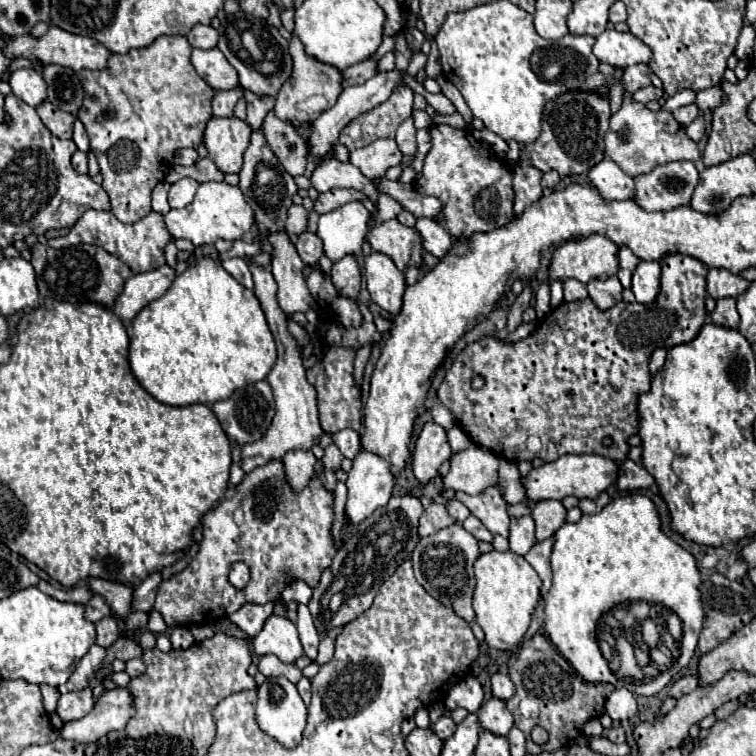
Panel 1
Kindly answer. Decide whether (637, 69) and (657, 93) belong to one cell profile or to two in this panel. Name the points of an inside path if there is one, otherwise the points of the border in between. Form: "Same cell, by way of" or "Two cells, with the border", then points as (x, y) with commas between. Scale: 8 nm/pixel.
Two cells, with the border (632, 95), (639, 89), (645, 88), (646, 86), (650, 86), (651, 83)

